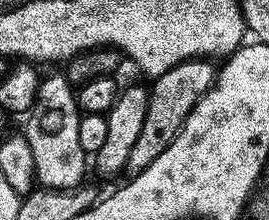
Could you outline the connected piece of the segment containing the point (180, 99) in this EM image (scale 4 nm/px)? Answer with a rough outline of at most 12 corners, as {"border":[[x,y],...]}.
{"border":[[186,59],[150,80],[129,152],[139,175],[173,145],[216,64]]}

